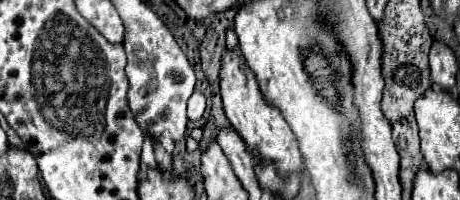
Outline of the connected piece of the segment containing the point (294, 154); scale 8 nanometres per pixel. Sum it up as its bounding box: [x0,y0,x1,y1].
[221,49,303,173]

